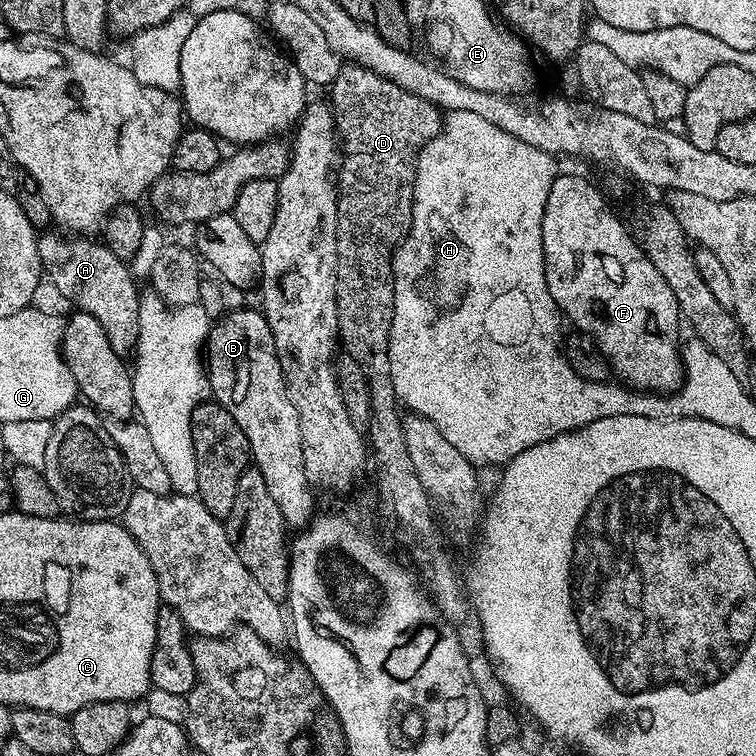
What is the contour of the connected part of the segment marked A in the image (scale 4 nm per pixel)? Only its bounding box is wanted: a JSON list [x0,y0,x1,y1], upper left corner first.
[37,231,142,357]

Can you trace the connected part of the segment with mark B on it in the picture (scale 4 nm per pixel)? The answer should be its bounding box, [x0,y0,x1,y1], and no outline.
[206,308,314,530]

